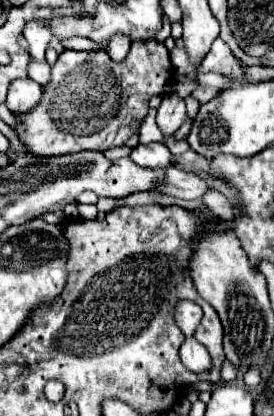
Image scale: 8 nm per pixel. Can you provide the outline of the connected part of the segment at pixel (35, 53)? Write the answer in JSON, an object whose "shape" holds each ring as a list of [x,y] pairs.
{"shape":[[[29,22],[25,28],[23,28],[23,36],[27,38],[27,42],[31,44],[31,56],[37,58],[37,60],[43,60],[45,58],[45,50],[47,50],[47,44],[51,40],[51,28],[43,22]]]}

